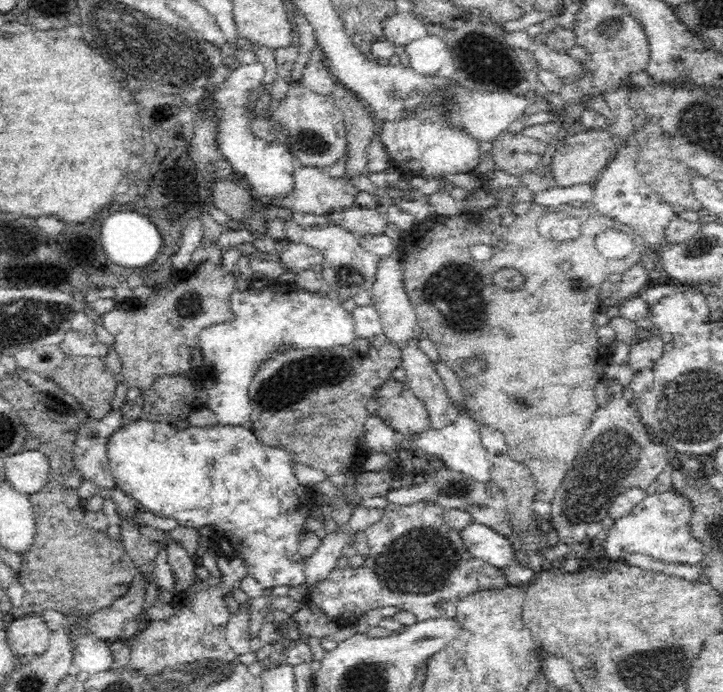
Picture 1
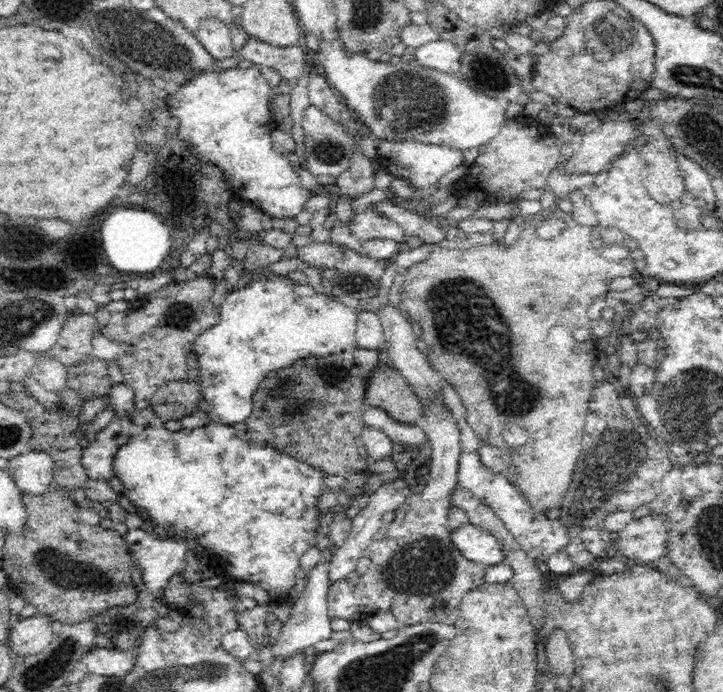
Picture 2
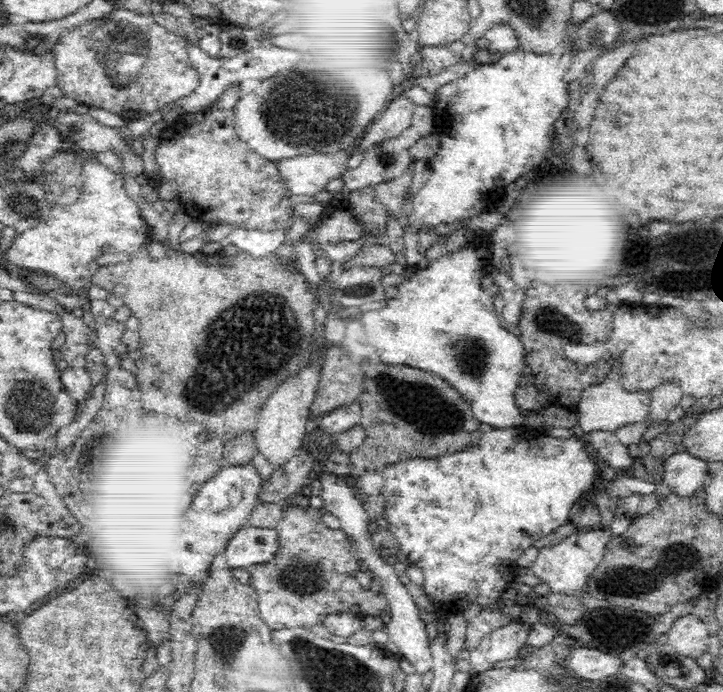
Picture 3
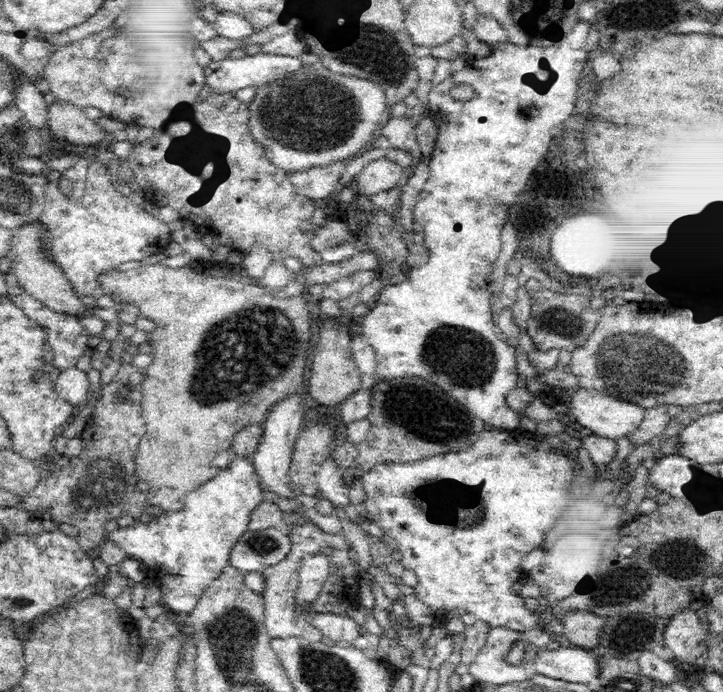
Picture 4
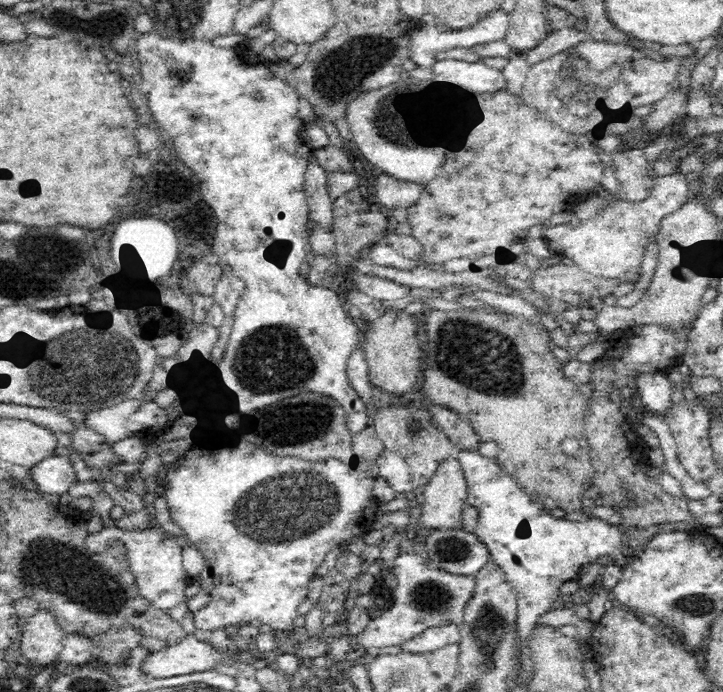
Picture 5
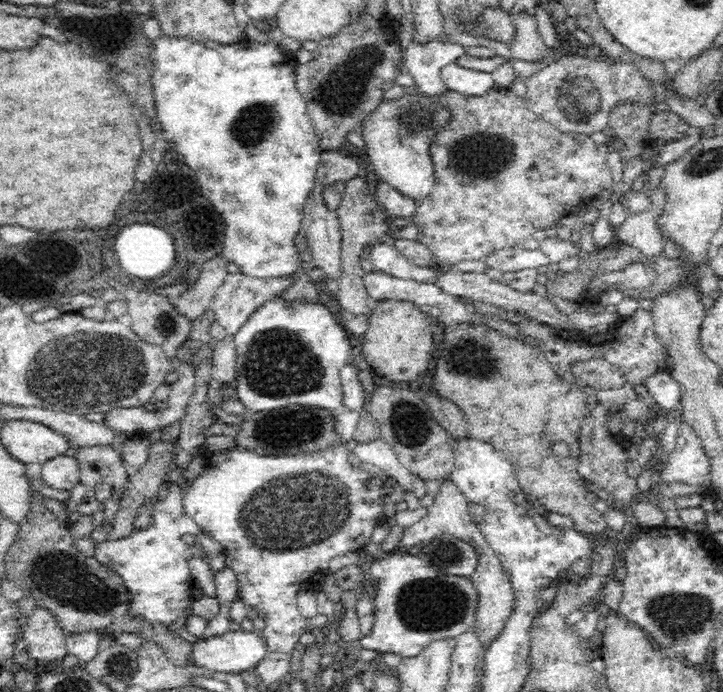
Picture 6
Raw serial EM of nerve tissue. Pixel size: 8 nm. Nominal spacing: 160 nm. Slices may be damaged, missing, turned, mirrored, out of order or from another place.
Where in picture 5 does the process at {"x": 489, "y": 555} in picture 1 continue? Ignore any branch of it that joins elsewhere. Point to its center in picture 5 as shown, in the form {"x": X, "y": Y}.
{"x": 454, "y": 550}

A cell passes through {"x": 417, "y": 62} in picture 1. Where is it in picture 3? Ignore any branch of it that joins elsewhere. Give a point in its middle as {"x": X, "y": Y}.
{"x": 248, "y": 69}

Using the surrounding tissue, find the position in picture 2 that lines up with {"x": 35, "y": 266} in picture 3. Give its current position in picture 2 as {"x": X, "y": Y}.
{"x": 687, "y": 266}

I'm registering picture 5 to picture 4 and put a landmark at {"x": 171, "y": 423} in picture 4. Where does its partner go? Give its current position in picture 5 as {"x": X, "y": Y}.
{"x": 551, "y": 423}

